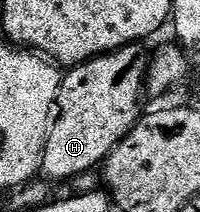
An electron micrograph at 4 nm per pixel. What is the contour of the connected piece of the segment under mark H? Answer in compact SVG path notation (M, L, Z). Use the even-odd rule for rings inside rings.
M139 44L122 46L120 50L91 58L87 62L80 62L63 74L57 109L54 111L53 121L47 132L47 147L43 150L41 174L48 183L67 182L70 178L89 173L95 165L96 169L107 161L115 145L137 125L141 117L139 97L144 97L145 94L149 65L149 54L146 54L141 47Z

